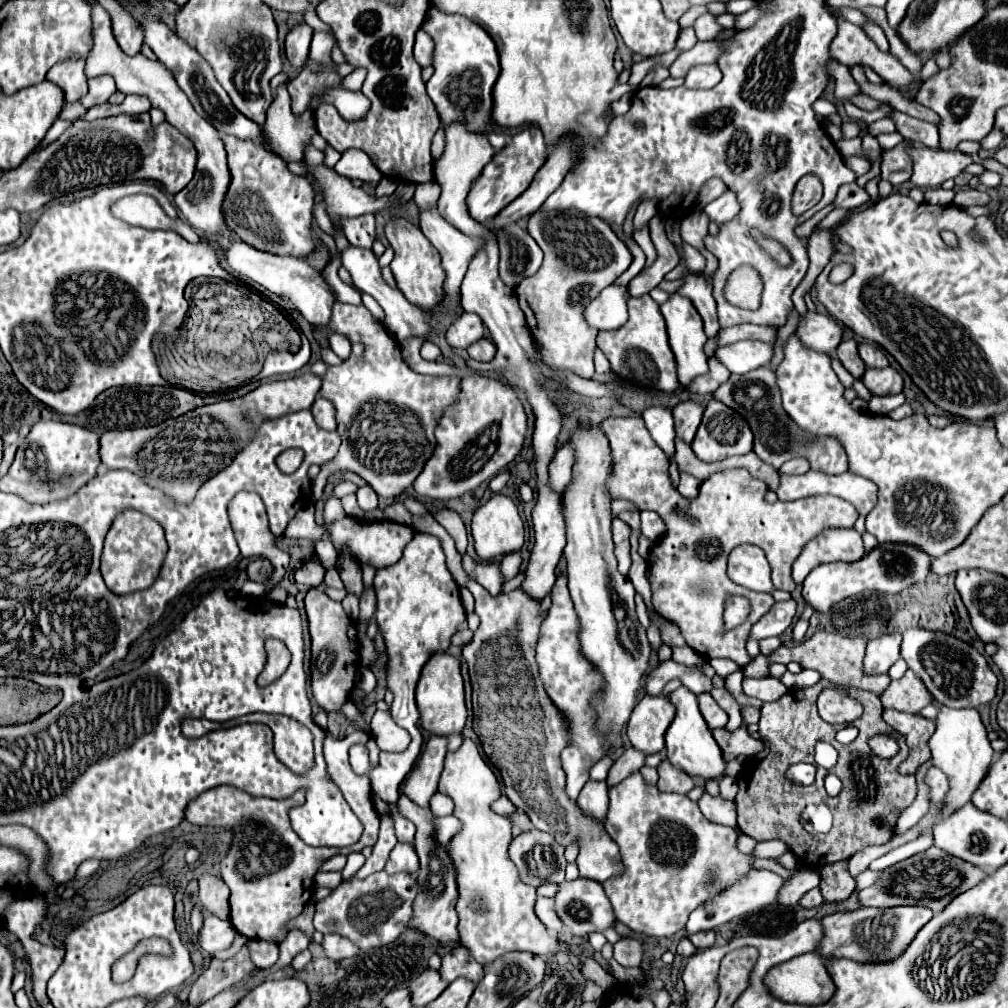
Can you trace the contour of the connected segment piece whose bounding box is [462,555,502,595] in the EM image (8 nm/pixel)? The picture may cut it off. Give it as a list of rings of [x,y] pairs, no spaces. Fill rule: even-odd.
[[[470,555],[462,557],[462,567],[466,571],[466,575],[480,583],[490,595],[498,595],[500,587],[502,587],[502,575],[498,569],[498,563],[488,561],[488,563],[474,563],[474,559]]]

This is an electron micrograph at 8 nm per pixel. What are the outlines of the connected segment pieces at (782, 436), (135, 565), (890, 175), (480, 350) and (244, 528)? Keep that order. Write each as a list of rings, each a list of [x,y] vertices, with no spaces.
[[[760,367],[746,375],[730,375],[730,379],[716,389],[714,399],[732,407],[748,421],[754,433],[754,453],[762,461],[772,465],[774,469],[778,469],[790,457],[806,457],[812,469],[816,471],[824,471],[830,475],[848,471],[848,455],[844,447],[838,443],[838,439],[810,437],[806,431],[800,431],[800,427],[796,427],[788,419],[788,413],[784,411],[782,401],[780,401],[780,389],[776,385],[776,375],[768,367]]]
[[[124,511],[116,517],[104,543],[100,571],[108,589],[116,595],[128,595],[134,591],[148,589],[158,577],[166,551],[168,547],[164,539],[164,529],[158,523],[152,523],[150,517],[138,511]]]
[[[904,141],[898,147],[886,151],[884,157],[882,157],[882,165],[880,165],[882,173],[880,173],[880,177],[890,181],[892,185],[900,185],[900,183],[908,181],[910,175],[912,175],[912,161],[906,155],[908,145],[910,145],[910,141]]]
[[[480,339],[480,341],[476,341],[474,345],[468,347],[468,355],[476,361],[492,361],[494,355],[496,355],[496,347],[488,339]]]
[[[240,491],[240,493],[230,501],[230,505],[228,505],[228,517],[230,517],[232,529],[234,529],[236,541],[238,541],[238,545],[240,545],[240,553],[242,557],[260,555],[260,557],[270,559],[270,563],[272,563],[272,565],[276,563],[276,567],[274,567],[274,571],[272,571],[272,575],[268,577],[268,581],[266,581],[266,583],[246,581],[246,583],[244,583],[244,587],[240,589],[240,593],[242,593],[242,595],[246,595],[246,597],[266,597],[266,593],[268,593],[270,589],[274,589],[274,587],[282,581],[284,573],[288,571],[290,555],[276,547],[276,538],[272,535],[269,529],[268,517],[264,503],[256,493]]]

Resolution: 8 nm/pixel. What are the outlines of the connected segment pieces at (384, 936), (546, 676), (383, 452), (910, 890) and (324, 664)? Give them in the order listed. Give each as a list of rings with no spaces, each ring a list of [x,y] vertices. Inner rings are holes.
[[[380,871],[368,875],[366,879],[348,879],[342,881],[328,899],[320,899],[316,903],[314,927],[324,935],[338,933],[348,937],[360,949],[382,947],[406,931],[406,925],[412,919],[412,901],[416,893],[416,877],[406,873],[388,875],[386,871]]]
[[[558,573],[556,583],[552,587],[552,607],[540,627],[536,661],[548,697],[552,699],[554,707],[564,715],[564,721],[568,721],[570,741],[568,747],[564,747],[560,759],[566,773],[568,797],[576,799],[580,789],[588,781],[590,767],[604,757],[604,743],[600,743],[600,735],[592,731],[592,707],[588,707],[588,699],[592,699],[592,695],[596,695],[600,687],[604,687],[604,679],[600,679],[596,667],[592,667],[592,663],[588,663],[588,659],[580,655],[580,639],[576,635],[576,611],[572,607],[564,573]]]
[[[334,303],[332,307],[332,319],[328,325],[314,325],[316,337],[330,337],[332,333],[338,333],[346,337],[352,345],[350,357],[336,365],[328,367],[324,379],[320,397],[328,399],[336,407],[336,421],[338,421],[338,435],[342,439],[342,445],[334,459],[326,461],[320,467],[318,477],[312,482],[313,502],[316,503],[322,496],[328,477],[338,471],[352,471],[360,475],[380,497],[398,497],[408,487],[412,487],[414,479],[422,471],[424,463],[430,459],[432,449],[436,447],[434,427],[440,421],[446,407],[450,407],[456,401],[456,395],[460,391],[460,379],[458,377],[430,377],[414,373],[402,359],[400,345],[388,335],[388,329],[372,317],[372,313],[360,305],[348,305],[348,303]]]
[[[930,847],[922,853],[912,855],[888,869],[884,869],[878,881],[872,887],[858,891],[858,903],[862,907],[894,907],[894,905],[924,905],[934,913],[942,911],[956,895],[978,885],[986,873],[980,867],[972,867],[970,863],[946,855],[942,849]]]
[[[310,589],[306,593],[306,613],[310,623],[310,637],[312,637],[312,693],[316,703],[330,711],[338,713],[342,705],[350,699],[350,693],[356,683],[358,671],[358,635],[356,625],[344,613],[342,605],[332,601],[326,593],[318,589]]]

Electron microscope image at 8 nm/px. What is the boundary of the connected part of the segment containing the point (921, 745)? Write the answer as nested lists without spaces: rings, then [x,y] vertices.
[[[894,709],[884,711],[884,721],[906,739],[908,745],[908,757],[904,765],[900,763],[900,773],[902,775],[914,775],[922,763],[930,759],[930,747],[928,747],[928,737],[934,731],[934,721],[924,719],[922,715],[910,715],[910,713],[900,713]]]

